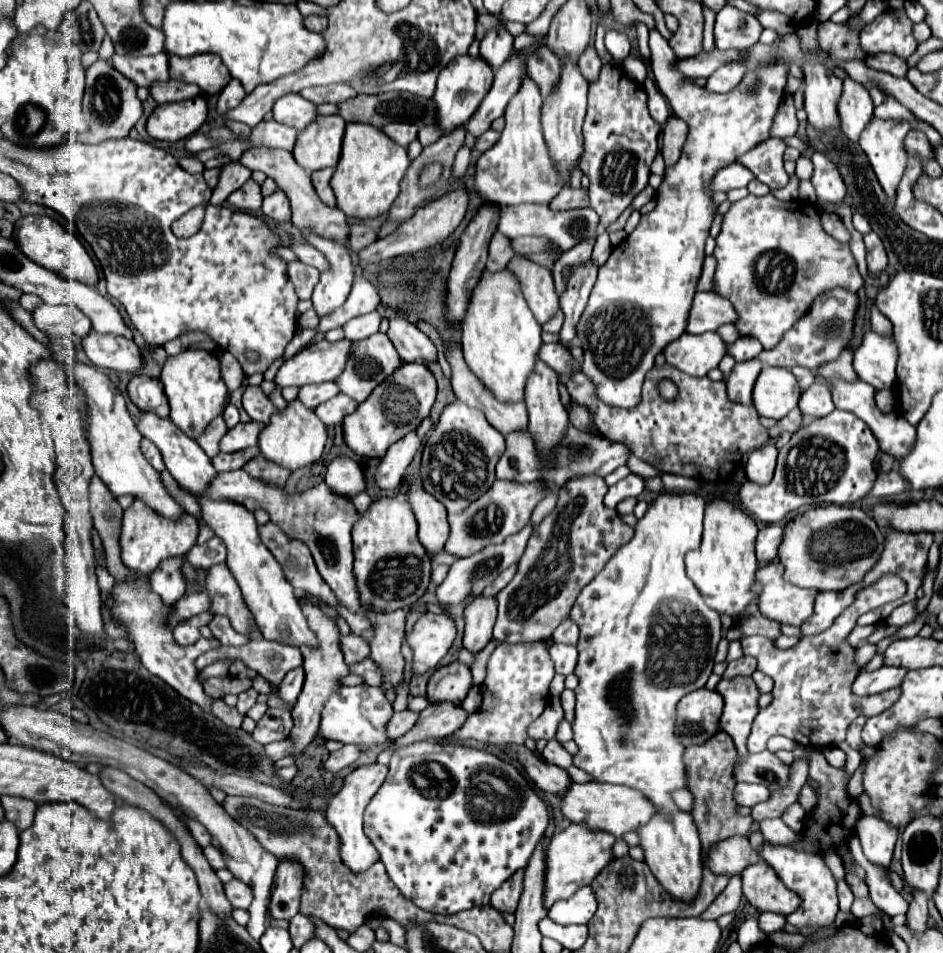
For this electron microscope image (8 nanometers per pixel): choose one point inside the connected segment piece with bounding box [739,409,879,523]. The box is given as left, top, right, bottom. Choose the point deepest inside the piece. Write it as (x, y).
(831, 461)

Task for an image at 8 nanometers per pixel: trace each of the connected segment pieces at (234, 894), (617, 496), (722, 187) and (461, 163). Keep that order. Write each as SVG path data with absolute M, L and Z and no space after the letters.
M233 879L225 885L225 895L233 907L241 907L241 909L249 909L249 905L253 901L253 891L249 889L249 885L245 885L243 881L237 881L237 879Z
M629 473L625 479L621 479L619 483L615 483L615 485L609 487L609 491L605 495L605 505L611 507L611 509L615 509L615 505L619 501L623 501L623 499L627 499L631 495L639 495L641 491L643 491L641 477L635 475L635 473Z
M733 163L733 165L721 169L715 175L715 179L711 183L711 189L713 191L731 191L731 189L737 189L737 187L747 187L751 179L755 179L755 177L749 169L745 169L739 163Z
M463 146L456 154L451 180L461 178L466 173L471 159L471 149Z

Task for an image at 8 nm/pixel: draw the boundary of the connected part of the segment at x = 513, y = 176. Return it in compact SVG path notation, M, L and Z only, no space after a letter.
M523 69L523 81L519 91L511 97L507 109L505 109L505 129L501 133L501 139L495 147L485 151L477 161L477 173L475 173L475 185L471 191L477 191L483 201L487 203L499 203L499 205L519 205L519 203L551 203L551 199L565 187L561 181L557 181L557 173L553 173L553 165L549 165L549 153L545 149L545 139L541 133L541 93L535 85L535 81L527 75L527 69Z

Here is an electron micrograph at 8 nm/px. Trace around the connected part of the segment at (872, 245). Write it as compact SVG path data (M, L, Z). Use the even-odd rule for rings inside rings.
M877 233L865 235L865 247L867 247L867 269L869 273L881 273L887 267L887 253L883 249L881 239Z

